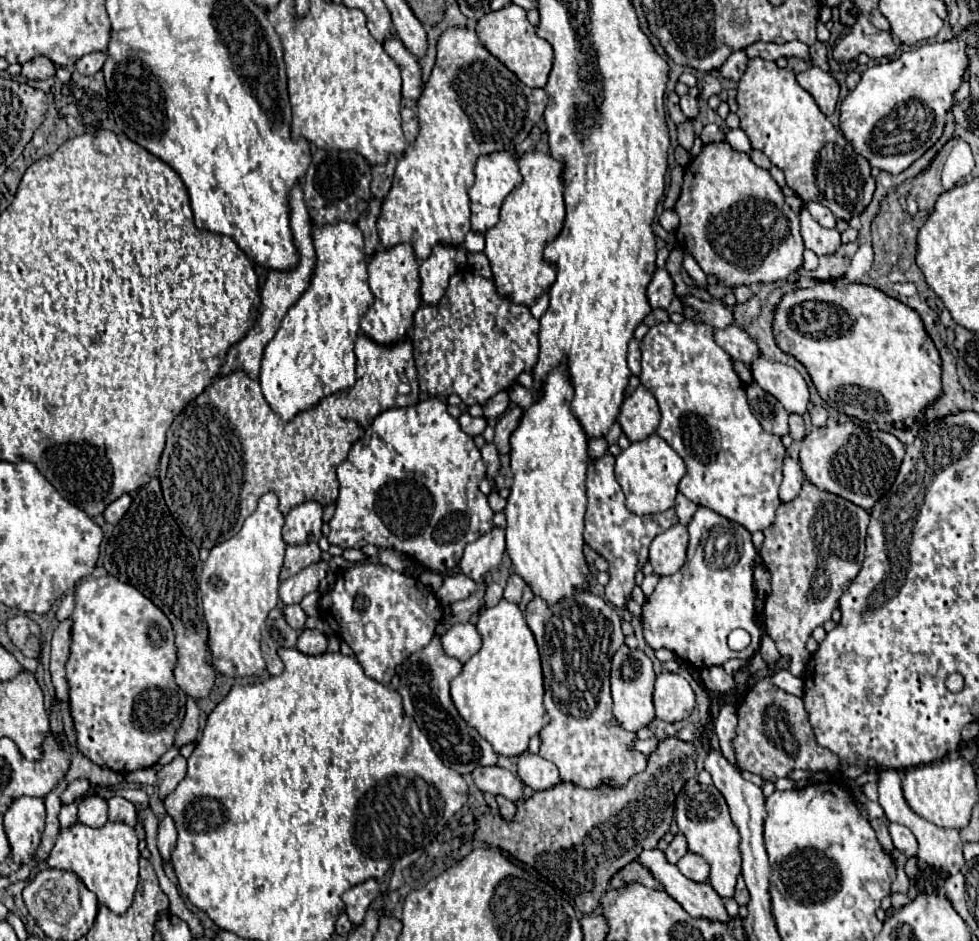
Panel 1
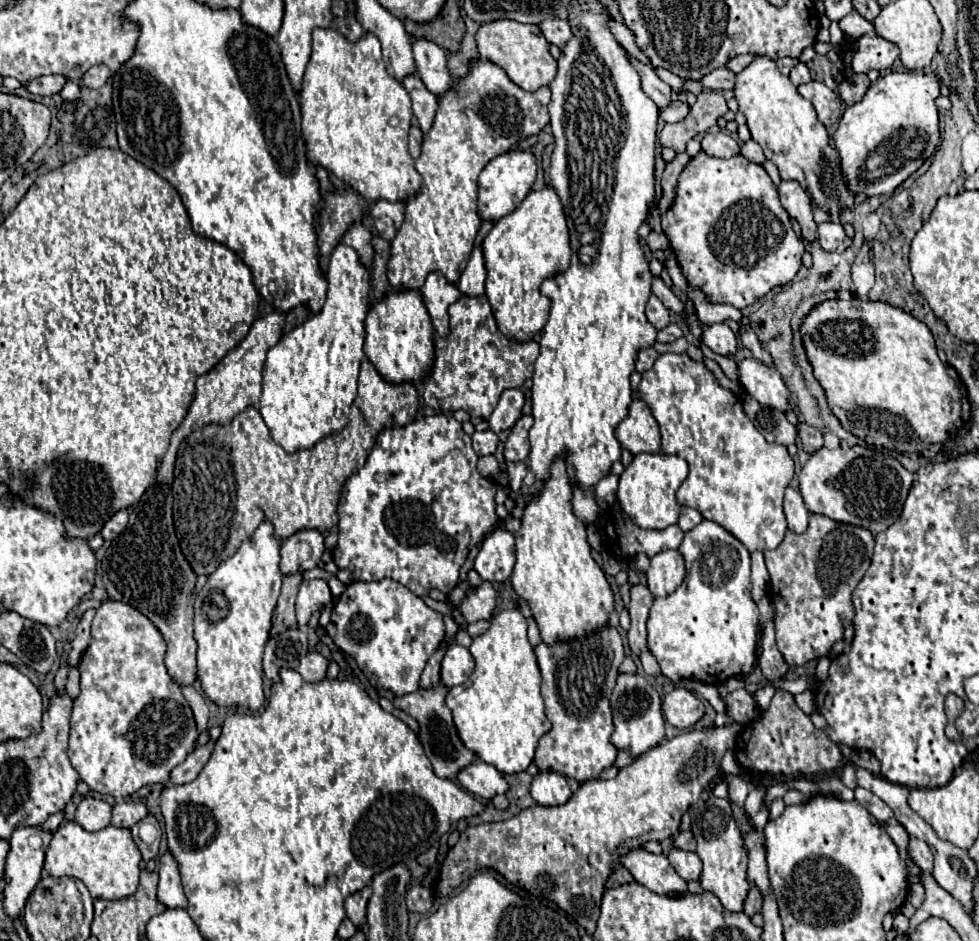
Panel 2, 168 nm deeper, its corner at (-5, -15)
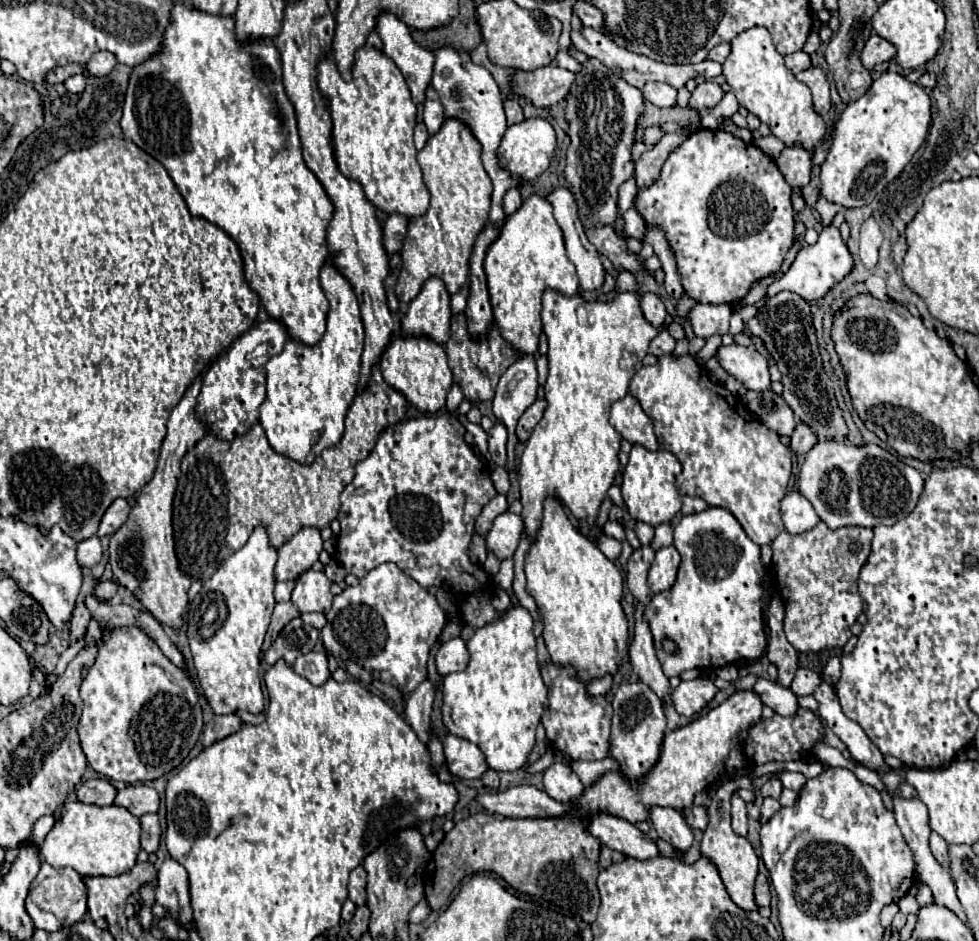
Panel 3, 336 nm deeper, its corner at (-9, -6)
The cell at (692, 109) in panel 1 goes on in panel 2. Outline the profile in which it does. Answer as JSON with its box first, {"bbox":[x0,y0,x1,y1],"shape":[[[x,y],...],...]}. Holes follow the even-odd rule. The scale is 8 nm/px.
{"bbox":[658,100,688,122],"shape":[[[674,100],[666,108],[660,108],[658,112],[660,112],[660,118],[664,122],[682,122],[686,118],[686,114],[688,114],[688,104]]]}

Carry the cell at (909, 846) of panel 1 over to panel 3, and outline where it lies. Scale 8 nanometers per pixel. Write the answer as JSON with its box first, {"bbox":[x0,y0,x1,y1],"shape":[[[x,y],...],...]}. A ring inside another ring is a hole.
{"bbox":[930,831,948,865],"shape":[[[934,831],[930,833],[930,851],[938,859],[938,863],[944,865],[946,855],[948,855],[948,843],[938,833],[934,833]]]}

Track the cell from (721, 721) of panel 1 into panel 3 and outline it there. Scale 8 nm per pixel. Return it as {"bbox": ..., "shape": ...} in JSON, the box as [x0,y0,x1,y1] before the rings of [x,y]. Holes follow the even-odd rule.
{"bbox":[732,793,748,835],"shape":[[[734,793],[732,795],[732,827],[738,835],[746,835],[748,833],[748,813],[746,813],[746,803],[744,799]]]}

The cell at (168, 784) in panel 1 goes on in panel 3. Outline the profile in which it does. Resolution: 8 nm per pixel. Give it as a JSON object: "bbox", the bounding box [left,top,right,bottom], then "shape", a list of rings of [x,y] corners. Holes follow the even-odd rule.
{"bbox":[202,715,242,747],"shape":[[[214,715],[202,733],[202,747],[210,747],[212,743],[236,733],[242,721],[236,715]]]}

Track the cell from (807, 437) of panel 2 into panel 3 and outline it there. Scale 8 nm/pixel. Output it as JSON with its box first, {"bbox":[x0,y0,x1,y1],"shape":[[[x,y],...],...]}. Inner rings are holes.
{"bbox":[790,423,816,455],"shape":[[[798,423],[796,425],[796,431],[792,433],[792,437],[790,437],[790,449],[796,453],[796,455],[800,455],[800,453],[808,453],[812,447],[816,445],[816,435],[814,435],[814,431],[806,425],[806,423]]]}

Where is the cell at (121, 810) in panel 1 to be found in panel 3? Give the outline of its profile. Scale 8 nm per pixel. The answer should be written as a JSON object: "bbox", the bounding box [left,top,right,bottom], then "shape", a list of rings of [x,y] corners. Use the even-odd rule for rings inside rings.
{"bbox":[114,785,160,817],"shape":[[[128,785],[126,789],[118,791],[114,805],[128,809],[136,817],[142,817],[144,813],[156,813],[160,799],[156,789],[148,785]]]}

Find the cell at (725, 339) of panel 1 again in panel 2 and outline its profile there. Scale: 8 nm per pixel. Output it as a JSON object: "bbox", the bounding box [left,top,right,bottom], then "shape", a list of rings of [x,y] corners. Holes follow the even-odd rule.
{"bbox":[702,324,738,354],"shape":[[[710,324],[702,330],[702,344],[706,344],[716,354],[734,354],[738,348],[734,332],[726,324]]]}

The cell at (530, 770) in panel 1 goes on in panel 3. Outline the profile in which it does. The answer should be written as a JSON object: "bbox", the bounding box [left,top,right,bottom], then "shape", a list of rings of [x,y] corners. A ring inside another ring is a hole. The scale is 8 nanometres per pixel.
{"bbox":[544,763,584,803],"shape":[[[554,763],[544,771],[544,791],[552,799],[568,803],[568,799],[582,795],[584,785],[568,763]]]}

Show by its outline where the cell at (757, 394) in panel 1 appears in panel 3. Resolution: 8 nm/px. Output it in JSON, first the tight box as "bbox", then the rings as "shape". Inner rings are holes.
{"bbox":[746,391,796,437],"shape":[[[748,391],[746,397],[746,407],[750,409],[750,413],[760,419],[760,423],[764,423],[768,429],[776,431],[778,435],[786,435],[790,437],[794,427],[796,427],[796,419],[794,419],[794,411],[786,405],[786,401],[772,393],[772,391]]]}

